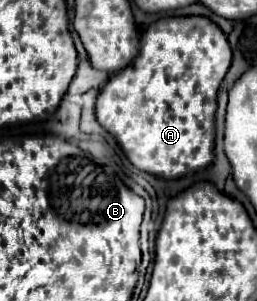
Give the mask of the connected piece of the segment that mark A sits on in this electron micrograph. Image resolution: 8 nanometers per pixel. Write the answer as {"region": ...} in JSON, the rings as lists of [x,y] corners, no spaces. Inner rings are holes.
{"region":[[[205,16],[161,18],[141,36],[139,56],[117,72],[97,96],[97,120],[115,136],[129,162],[161,178],[181,178],[213,162],[217,90],[231,66],[231,48],[227,36]]]}

